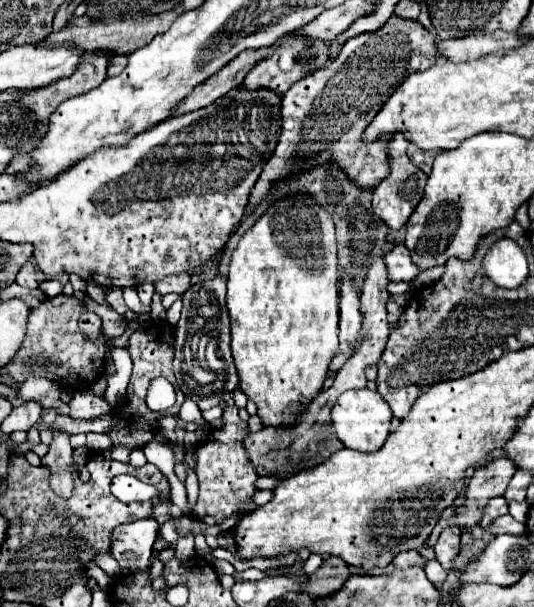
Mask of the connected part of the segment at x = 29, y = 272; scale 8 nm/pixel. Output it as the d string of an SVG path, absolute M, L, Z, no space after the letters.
M27 261L19 273L17 273L17 283L21 287L29 287L29 289L37 289L37 281L35 281L35 265L31 261Z

